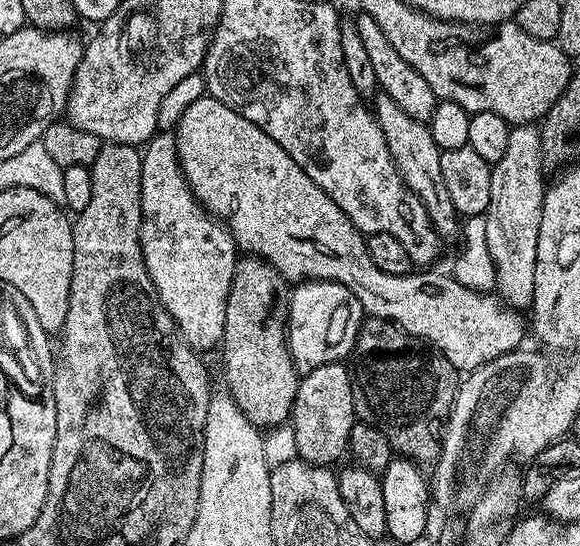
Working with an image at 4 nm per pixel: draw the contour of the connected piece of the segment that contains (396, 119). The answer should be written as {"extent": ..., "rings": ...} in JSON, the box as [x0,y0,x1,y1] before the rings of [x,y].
{"extent":[371,93,459,236],"rings":[[[378,93],[371,100],[372,110],[377,116],[379,129],[383,129],[383,137],[387,141],[387,149],[391,149],[391,157],[395,161],[395,169],[399,169],[399,177],[423,201],[427,209],[427,217],[438,235],[455,236],[459,231],[459,216],[455,205],[451,205],[451,196],[447,194],[447,184],[443,182],[443,168],[439,165],[441,150],[435,145],[435,137],[431,137],[428,123],[411,117],[404,109],[399,109],[396,101],[391,101],[384,93]]]}

